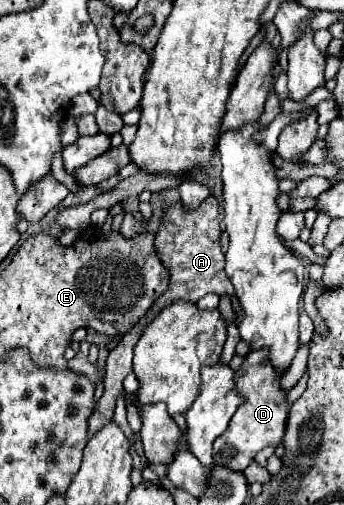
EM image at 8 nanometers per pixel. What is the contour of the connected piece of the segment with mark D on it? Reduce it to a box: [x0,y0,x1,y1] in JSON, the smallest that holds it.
[214,349,288,471]

